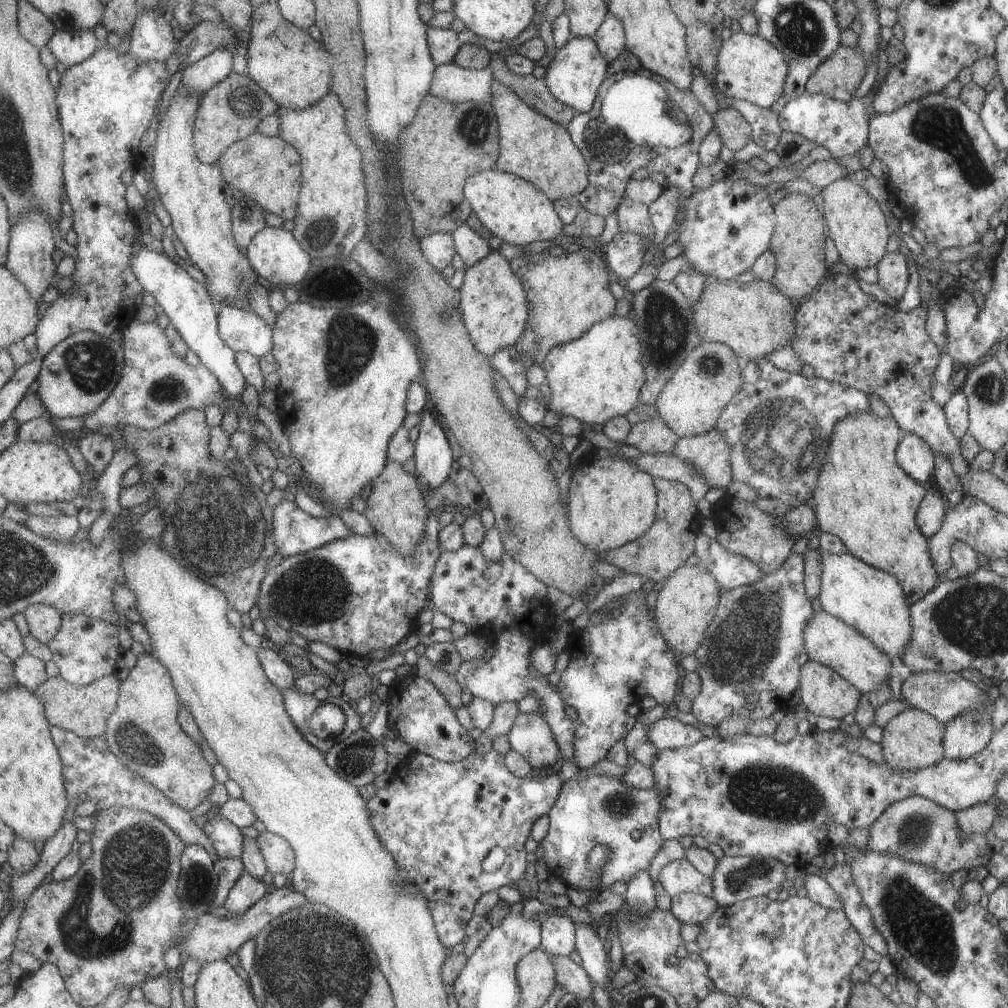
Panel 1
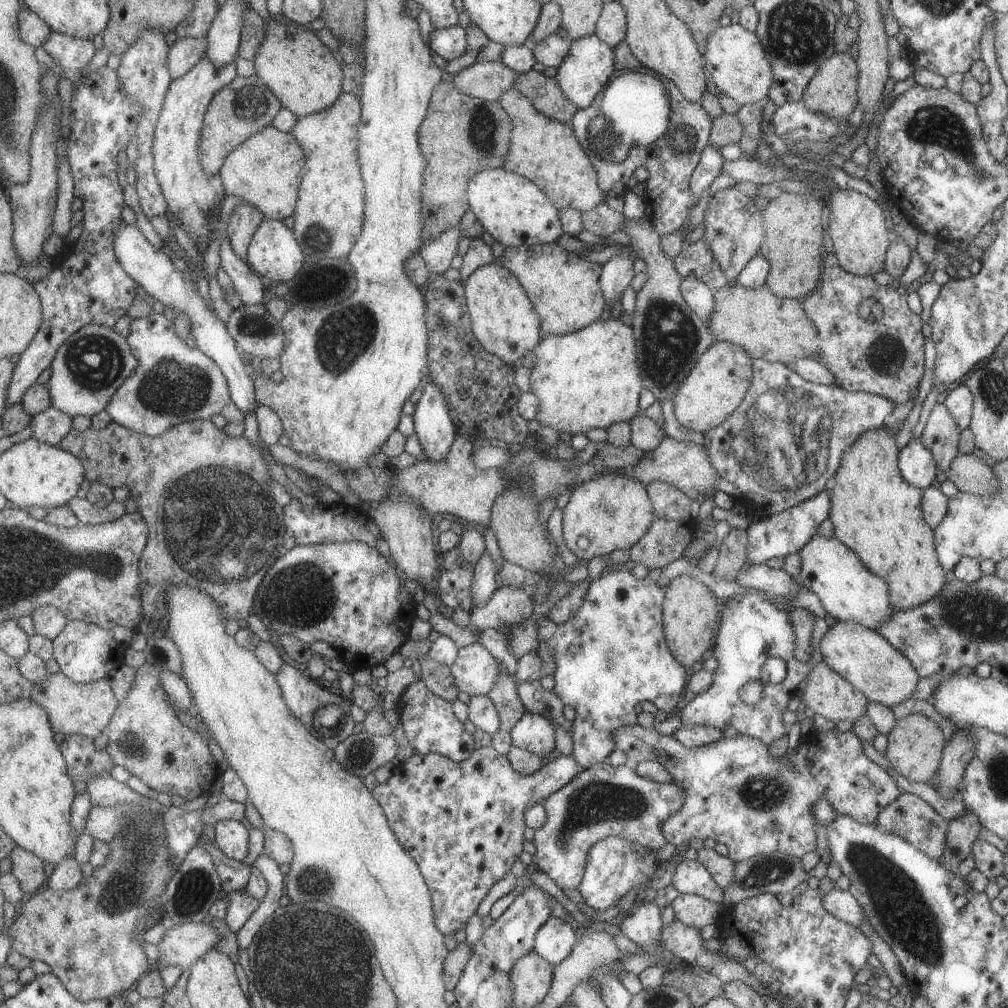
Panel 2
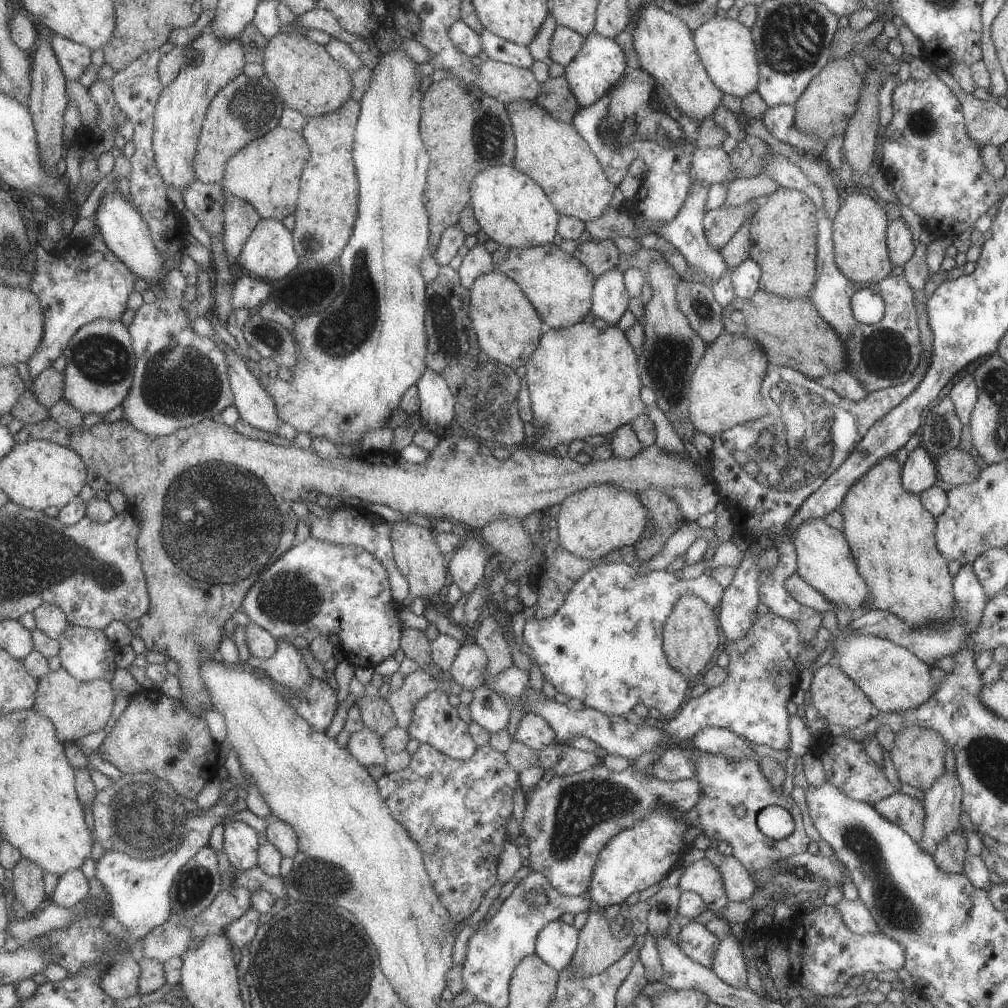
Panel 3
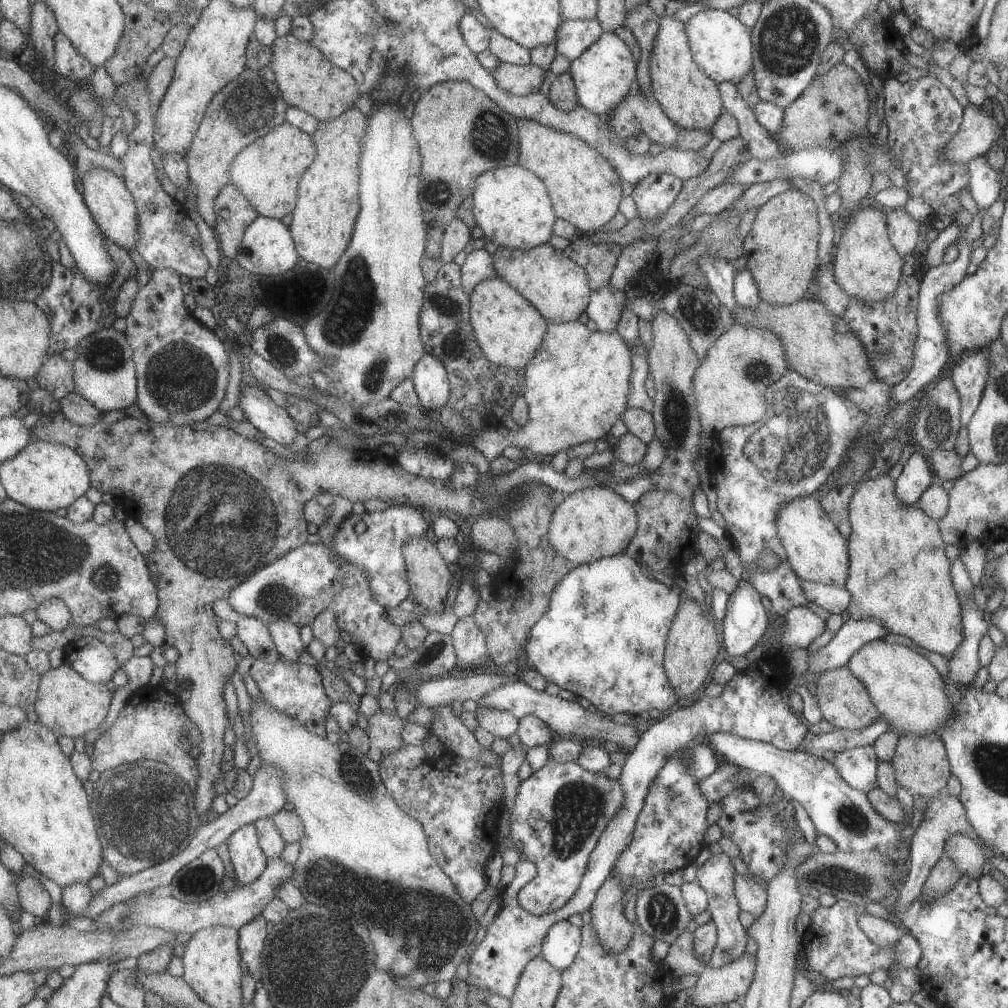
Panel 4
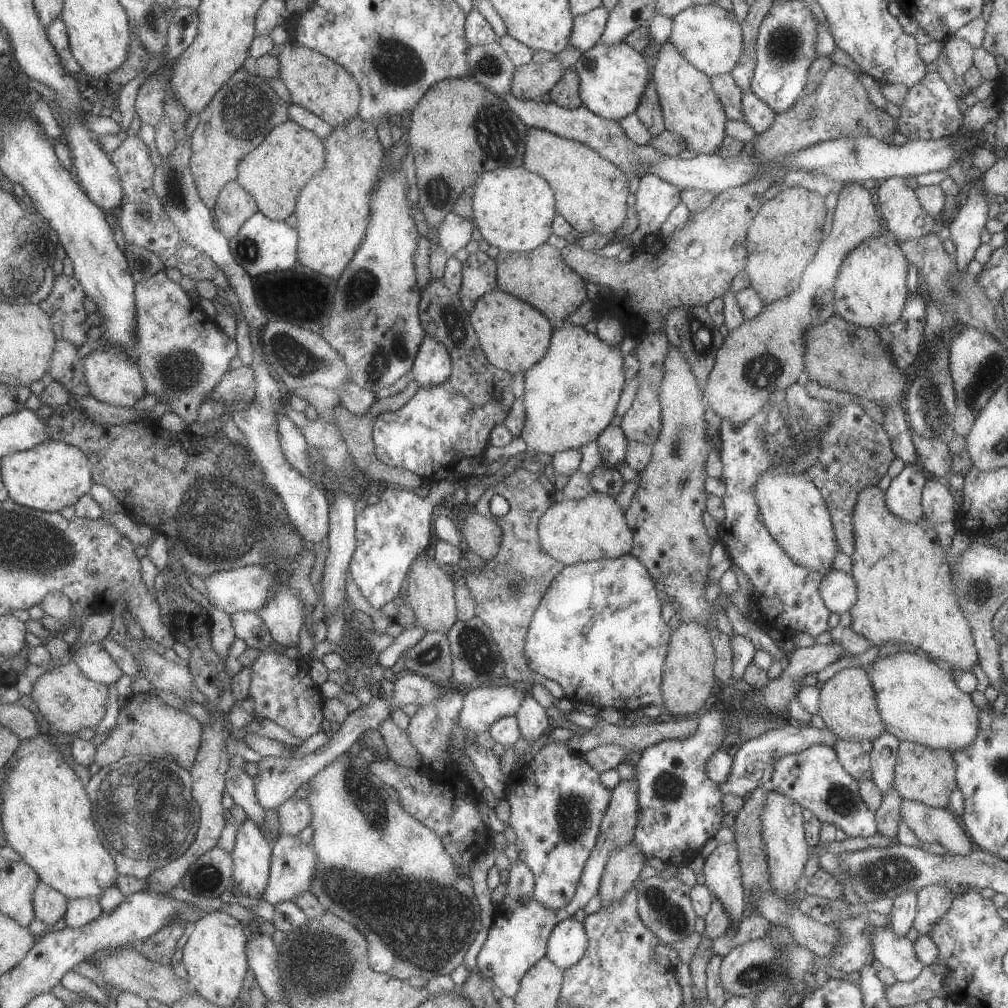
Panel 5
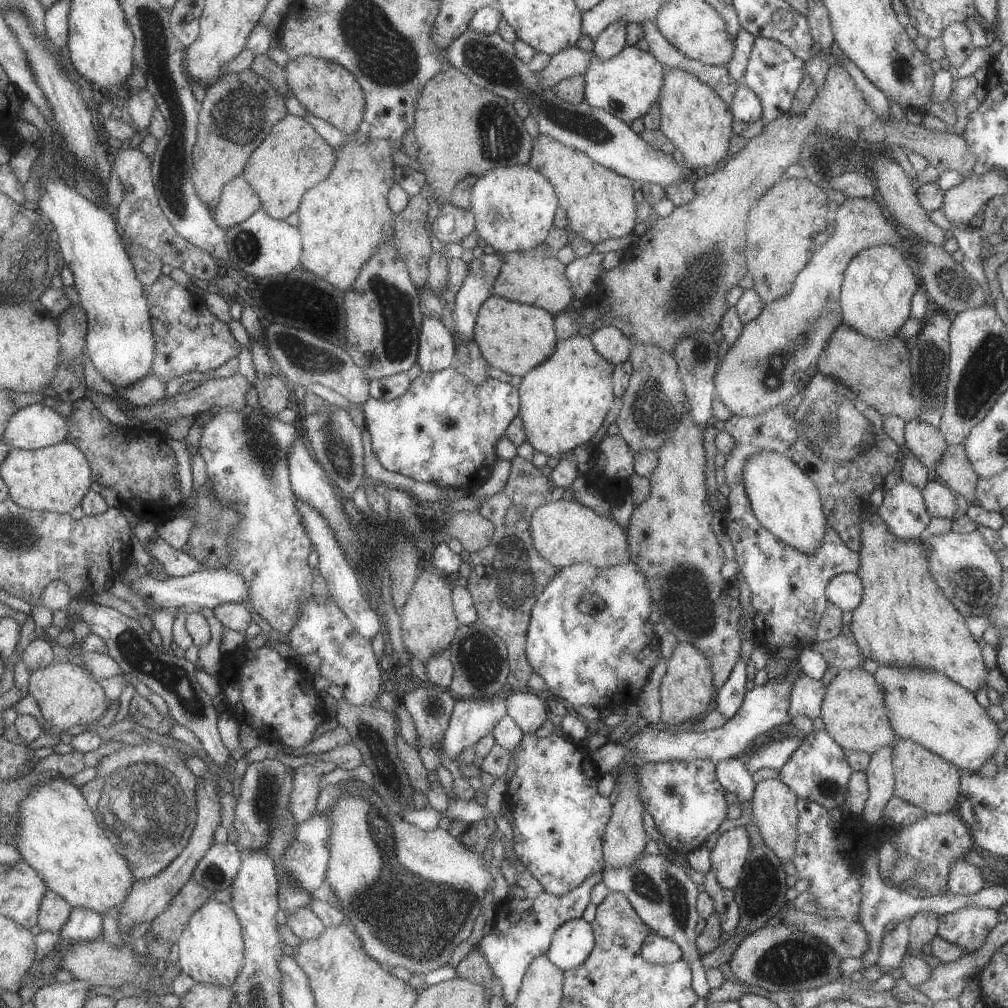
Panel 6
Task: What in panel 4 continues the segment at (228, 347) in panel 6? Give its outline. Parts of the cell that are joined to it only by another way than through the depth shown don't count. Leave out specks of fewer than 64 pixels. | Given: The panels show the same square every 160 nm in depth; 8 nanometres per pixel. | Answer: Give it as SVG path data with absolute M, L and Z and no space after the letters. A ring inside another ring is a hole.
M170 269L154 271L151 282L143 286L132 302L126 336L134 351L138 375L138 402L136 405L153 422L173 422L177 426L193 425L207 421L227 398L231 376L229 353L225 344L213 330L203 326L193 312L185 306L185 292L181 276Z

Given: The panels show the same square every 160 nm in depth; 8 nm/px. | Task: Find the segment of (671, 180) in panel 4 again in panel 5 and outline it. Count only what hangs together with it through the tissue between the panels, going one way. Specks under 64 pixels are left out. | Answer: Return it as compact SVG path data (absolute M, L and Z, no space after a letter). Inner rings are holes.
M646 174L641 177L638 190L634 194L636 198L634 206L637 208L635 232L627 238L621 238L621 242L608 243L595 251L595 254L605 258L616 258L617 254L627 247L628 242L637 246L647 238L655 240L655 236L660 234L661 224L665 222L671 210L679 204L679 192L681 189L677 186L664 182L657 176Z

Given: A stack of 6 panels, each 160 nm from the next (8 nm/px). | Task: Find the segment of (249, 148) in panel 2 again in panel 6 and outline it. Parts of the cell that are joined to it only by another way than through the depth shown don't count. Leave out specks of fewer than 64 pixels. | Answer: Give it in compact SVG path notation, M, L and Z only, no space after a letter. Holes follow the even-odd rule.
M288 114L273 124L260 147L249 156L242 176L260 198L264 212L283 220L298 210L303 194L324 180L334 164L334 149L317 135L313 126L304 118Z

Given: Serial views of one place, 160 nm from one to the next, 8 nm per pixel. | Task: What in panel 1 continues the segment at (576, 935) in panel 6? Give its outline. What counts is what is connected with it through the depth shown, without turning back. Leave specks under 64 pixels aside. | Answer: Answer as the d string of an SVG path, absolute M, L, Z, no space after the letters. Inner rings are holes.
M563 915L548 916L540 924L539 948L549 956L565 956L574 951L575 926Z

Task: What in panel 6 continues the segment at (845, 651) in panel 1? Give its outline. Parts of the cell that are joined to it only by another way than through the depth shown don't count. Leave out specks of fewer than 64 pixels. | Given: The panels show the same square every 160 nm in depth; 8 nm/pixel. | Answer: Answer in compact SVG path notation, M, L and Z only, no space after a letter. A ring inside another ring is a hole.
M879 665L873 673L873 679L877 682L883 694L885 708L887 708L887 718L897 734L898 739L908 739L930 752L937 754L949 764L953 764L959 771L979 772L982 766L994 752L1002 746L999 731L999 723L993 722L984 708L977 704L974 694L953 683L941 672L931 672L931 670L921 670L921 668L905 668L905 666L883 666Z

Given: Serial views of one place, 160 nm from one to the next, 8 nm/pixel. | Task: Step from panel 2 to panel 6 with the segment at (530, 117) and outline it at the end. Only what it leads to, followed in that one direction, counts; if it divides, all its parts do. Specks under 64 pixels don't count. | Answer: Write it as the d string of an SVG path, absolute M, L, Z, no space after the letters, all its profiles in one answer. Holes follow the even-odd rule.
M532 133L532 150L528 166L539 172L553 186L558 206L565 210L568 225L577 236L596 245L604 240L621 238L633 232L636 225L636 205L633 203L634 191L631 187L633 186L631 180L611 172L609 168L595 164L583 152L577 152L577 150L559 144L557 140L551 140L549 136L536 133Z

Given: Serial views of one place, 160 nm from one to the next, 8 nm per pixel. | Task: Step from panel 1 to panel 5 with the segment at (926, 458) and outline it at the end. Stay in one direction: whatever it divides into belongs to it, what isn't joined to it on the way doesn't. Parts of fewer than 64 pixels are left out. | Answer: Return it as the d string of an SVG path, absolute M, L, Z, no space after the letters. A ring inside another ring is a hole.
M907 464L891 480L883 494L885 508L903 522L917 522L924 517L920 495L925 485L925 476L919 464Z

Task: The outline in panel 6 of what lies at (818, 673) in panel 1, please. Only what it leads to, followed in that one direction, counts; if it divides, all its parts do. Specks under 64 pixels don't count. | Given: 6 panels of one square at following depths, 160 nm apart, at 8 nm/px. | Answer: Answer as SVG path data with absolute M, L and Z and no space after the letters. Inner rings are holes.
M861 667L839 671L831 680L821 702L820 717L825 723L824 730L844 751L865 752L870 756L883 746L891 747L898 738L889 724L882 691L873 676Z

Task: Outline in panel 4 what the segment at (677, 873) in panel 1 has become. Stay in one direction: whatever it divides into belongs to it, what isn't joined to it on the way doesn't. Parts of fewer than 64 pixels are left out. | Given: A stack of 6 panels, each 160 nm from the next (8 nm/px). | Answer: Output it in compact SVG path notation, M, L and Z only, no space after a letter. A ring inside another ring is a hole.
M721 852L721 854L711 855L703 865L699 866L694 879L694 882L697 882L707 894L707 911L711 913L711 920L716 929L716 944L708 963L711 968L725 966L737 960L745 951L747 936L738 920L741 910L733 893L733 878L735 878L735 870L731 864L731 858Z

